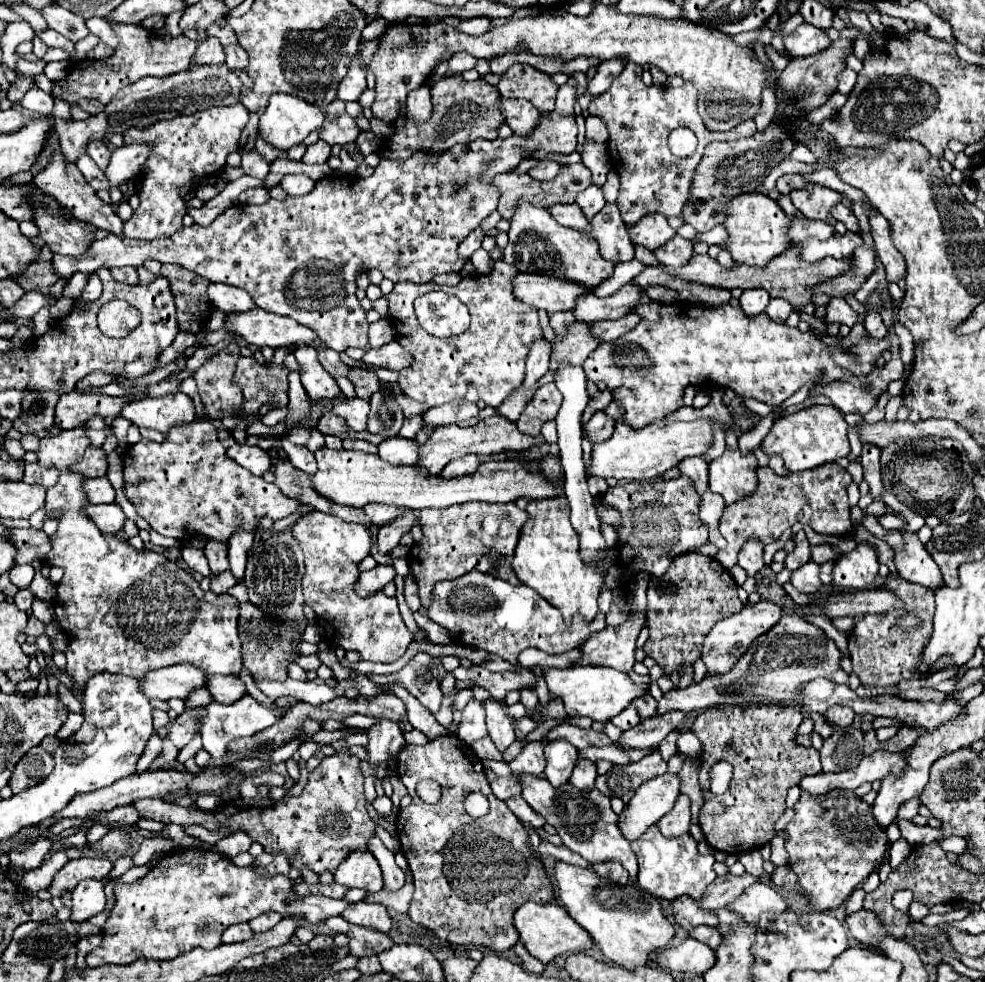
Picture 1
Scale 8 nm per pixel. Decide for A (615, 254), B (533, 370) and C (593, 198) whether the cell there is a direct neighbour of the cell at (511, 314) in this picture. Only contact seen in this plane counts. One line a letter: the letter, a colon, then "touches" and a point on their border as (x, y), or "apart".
A: apart
B: touches (526, 358)
C: apart

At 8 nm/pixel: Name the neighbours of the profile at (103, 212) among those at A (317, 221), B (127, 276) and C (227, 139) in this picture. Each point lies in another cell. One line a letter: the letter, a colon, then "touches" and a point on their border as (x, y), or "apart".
A: touches (116, 235)
B: apart
C: touches (122, 230)

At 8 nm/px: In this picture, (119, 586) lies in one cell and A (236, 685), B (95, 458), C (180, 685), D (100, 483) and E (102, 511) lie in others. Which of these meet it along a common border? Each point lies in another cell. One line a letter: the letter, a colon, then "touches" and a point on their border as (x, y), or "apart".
A: touches (222, 674)
B: touches (78, 471)
C: touches (176, 663)
D: touches (84, 491)
E: touches (94, 522)

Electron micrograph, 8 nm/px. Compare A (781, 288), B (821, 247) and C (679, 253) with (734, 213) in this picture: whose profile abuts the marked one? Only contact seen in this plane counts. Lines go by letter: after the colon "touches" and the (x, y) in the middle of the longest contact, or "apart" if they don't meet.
A: touches (766, 262)
B: touches (788, 234)
C: apart

